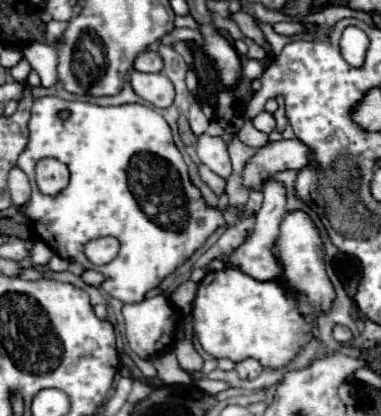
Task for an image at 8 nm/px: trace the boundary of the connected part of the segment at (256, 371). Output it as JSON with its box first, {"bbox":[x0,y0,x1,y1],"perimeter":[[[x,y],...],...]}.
{"bbox":[236,359,262,379],"perimeter":[[[246,359],[246,361],[240,361],[236,365],[236,371],[238,371],[240,379],[256,379],[262,373],[262,367],[254,359]]]}

